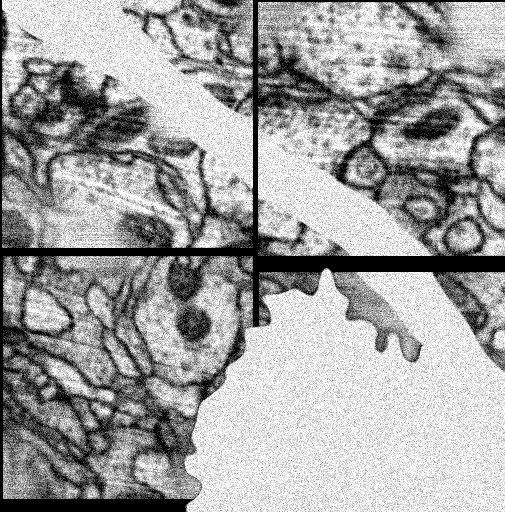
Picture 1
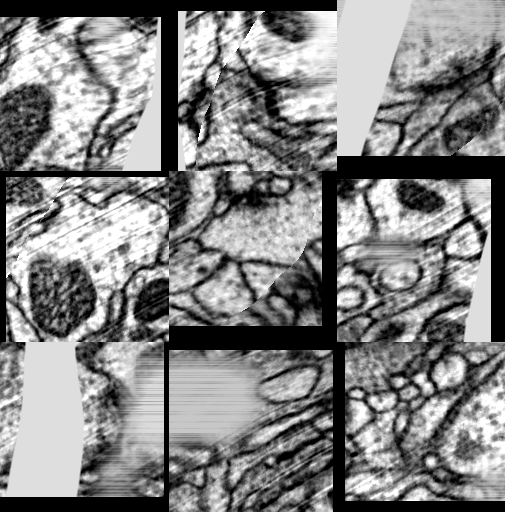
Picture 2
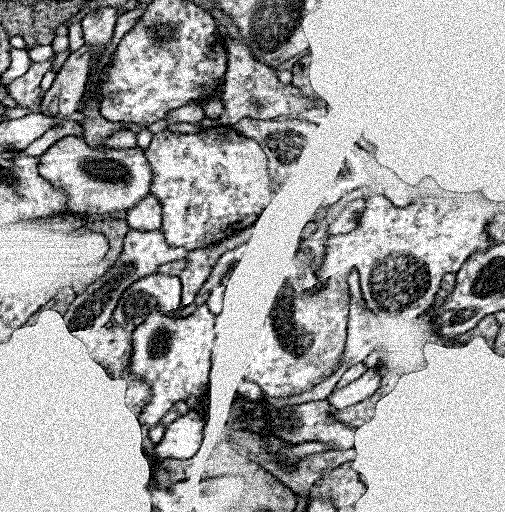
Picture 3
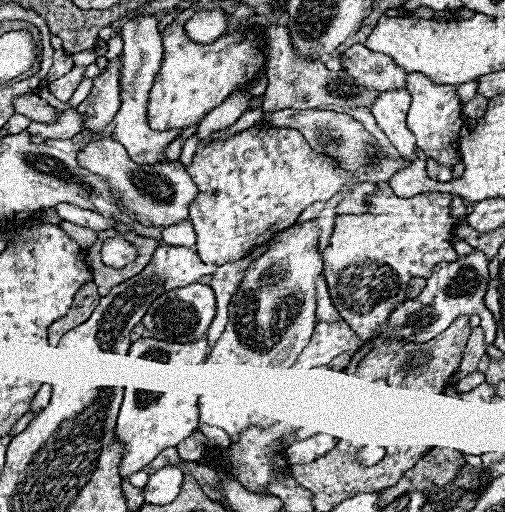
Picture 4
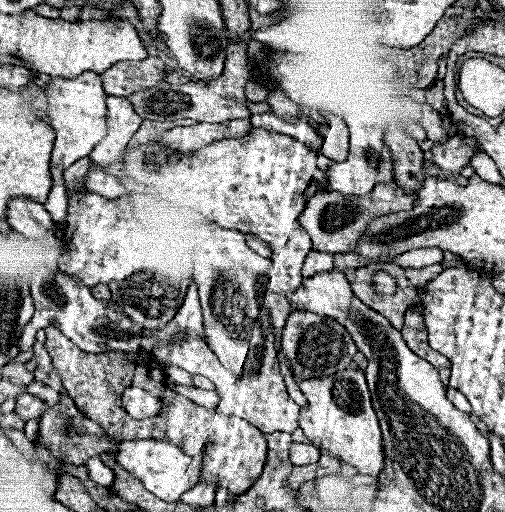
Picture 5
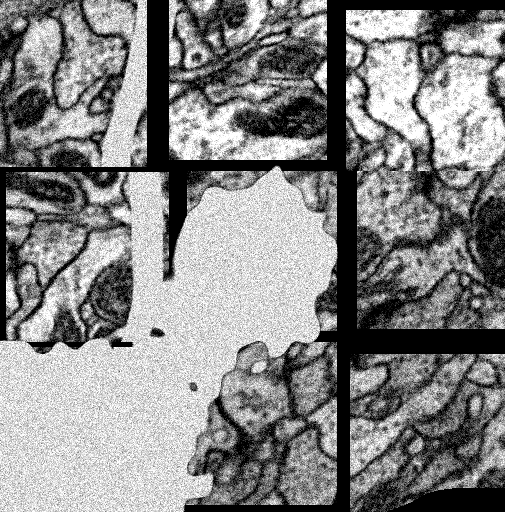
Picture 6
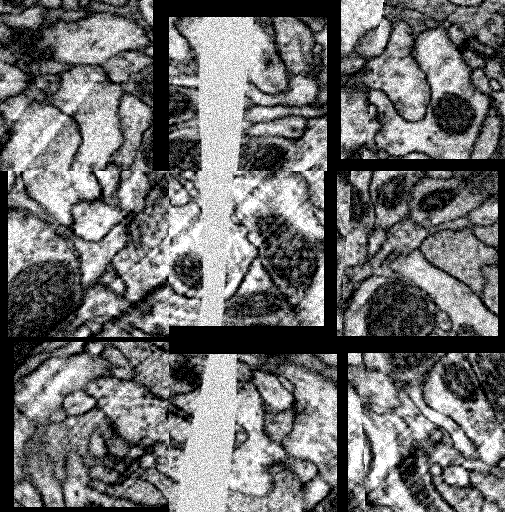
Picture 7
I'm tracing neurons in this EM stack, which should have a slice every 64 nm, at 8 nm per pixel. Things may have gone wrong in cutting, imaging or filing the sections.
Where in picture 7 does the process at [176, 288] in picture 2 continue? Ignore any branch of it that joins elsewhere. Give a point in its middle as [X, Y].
[126, 64]

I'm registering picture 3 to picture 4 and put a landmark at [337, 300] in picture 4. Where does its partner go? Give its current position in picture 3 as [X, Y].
[371, 301]

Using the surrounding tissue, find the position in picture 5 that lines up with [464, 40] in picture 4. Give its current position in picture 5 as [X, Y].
[48, 35]

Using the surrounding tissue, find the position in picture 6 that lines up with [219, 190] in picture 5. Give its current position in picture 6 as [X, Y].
[244, 153]

